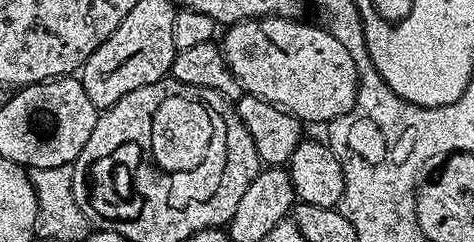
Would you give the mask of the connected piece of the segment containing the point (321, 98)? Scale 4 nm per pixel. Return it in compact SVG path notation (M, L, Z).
M247 19L231 24L225 30L228 32L222 42L224 62L247 94L257 95L289 111L295 119L305 124L327 125L345 115L356 104L356 87L360 84L360 76L356 73L356 62L350 49L346 49L346 45L342 45L342 41L338 41L338 37L331 35L323 26L315 27L308 22L298 19Z

